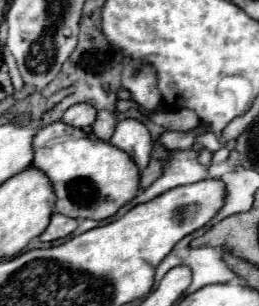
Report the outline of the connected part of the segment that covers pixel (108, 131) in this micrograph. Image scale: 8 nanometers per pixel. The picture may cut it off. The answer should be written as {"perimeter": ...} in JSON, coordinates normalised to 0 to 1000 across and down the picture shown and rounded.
{"perimeter":[[[382,363],[375,389],[359,402],[359,441],[382,448],[390,461],[421,461],[436,428],[444,428],[444,415],[452,415],[444,376],[429,363]]]}

